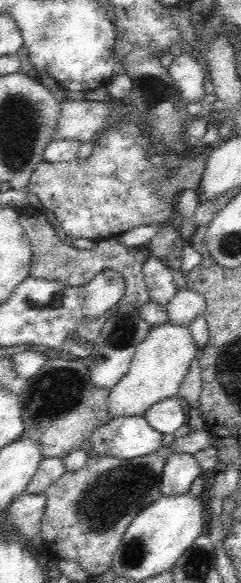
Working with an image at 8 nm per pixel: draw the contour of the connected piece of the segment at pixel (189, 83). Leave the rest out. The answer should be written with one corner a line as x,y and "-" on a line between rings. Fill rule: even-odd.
183,50
173,59
167,70
178,94
185,102
201,101
206,96
203,89
206,73
193,51

